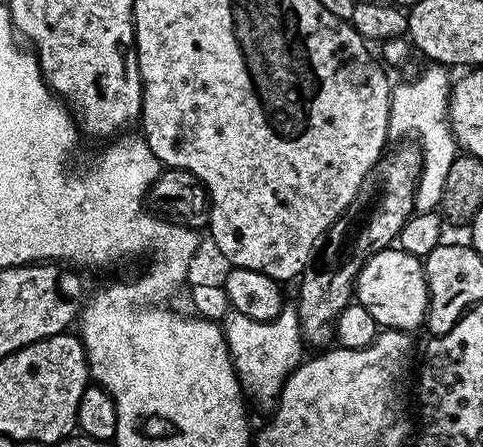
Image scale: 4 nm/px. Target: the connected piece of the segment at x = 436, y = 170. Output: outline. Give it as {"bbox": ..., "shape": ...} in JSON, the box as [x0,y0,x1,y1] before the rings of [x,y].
{"bbox":[390,65,460,214],"shape":[[[427,65],[427,70],[411,82],[402,82],[390,92],[390,138],[394,140],[416,140],[422,151],[422,174],[414,197],[414,208],[419,214],[437,211],[442,205],[444,180],[448,180],[448,168],[452,168],[460,147],[454,141],[450,129],[450,88],[447,67]]]}

